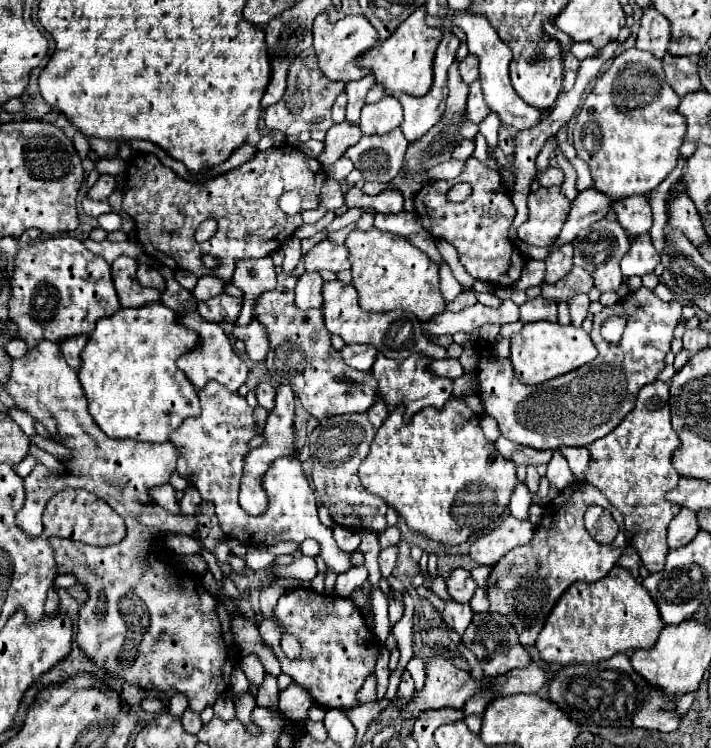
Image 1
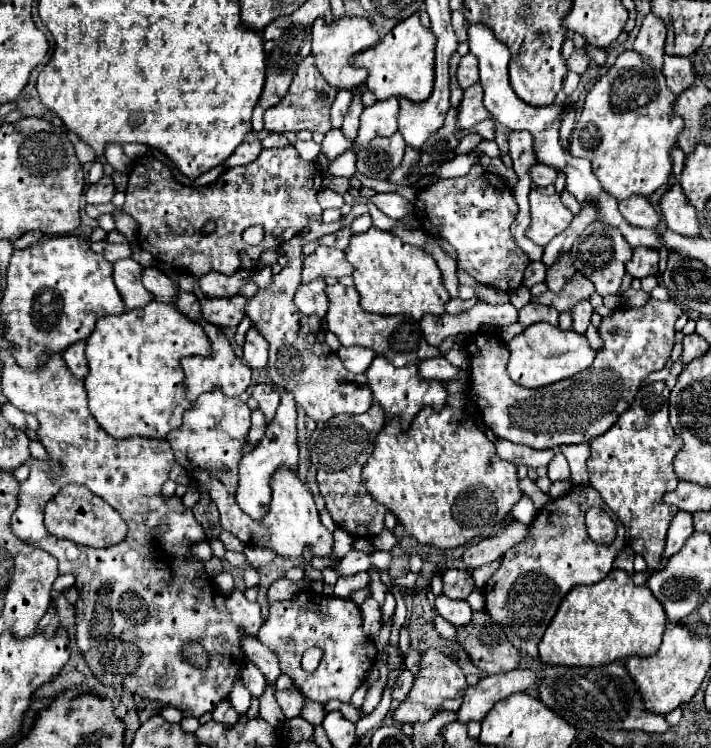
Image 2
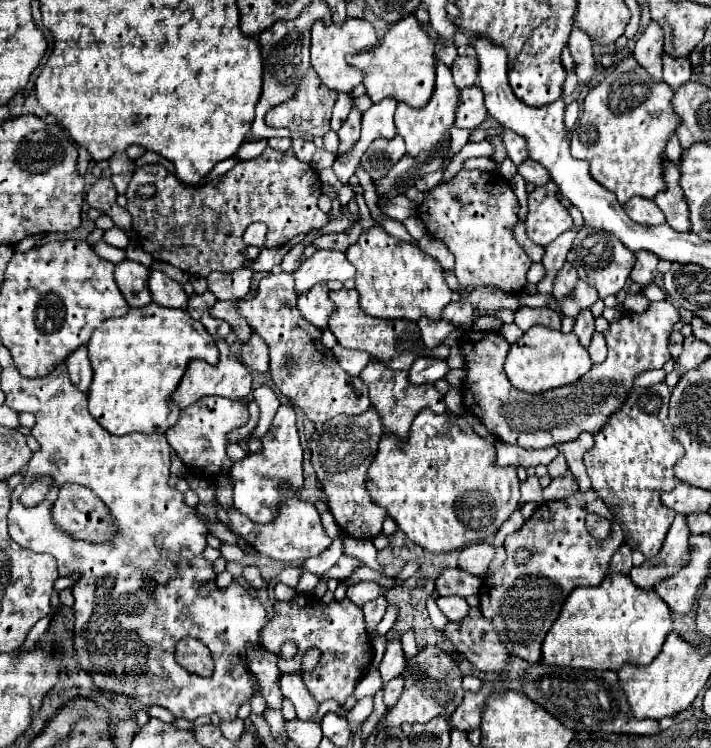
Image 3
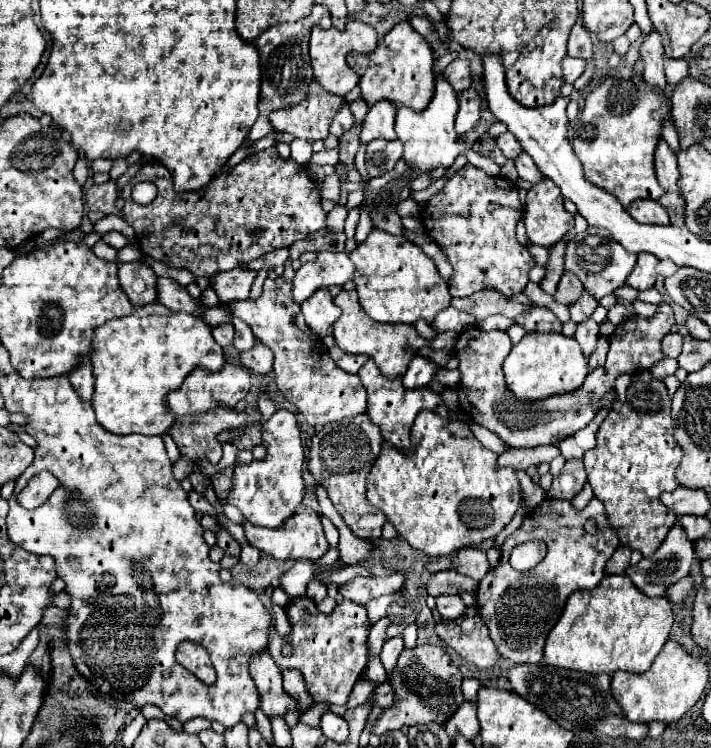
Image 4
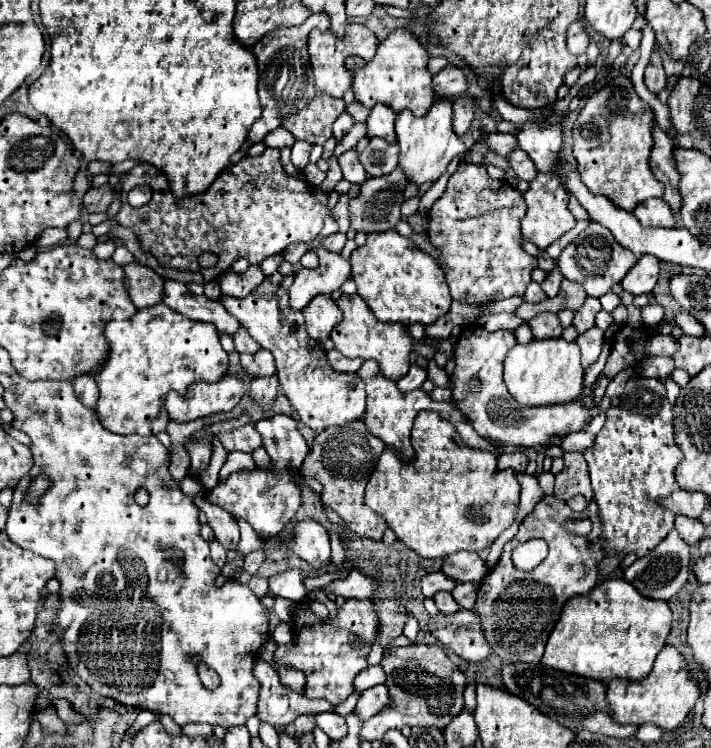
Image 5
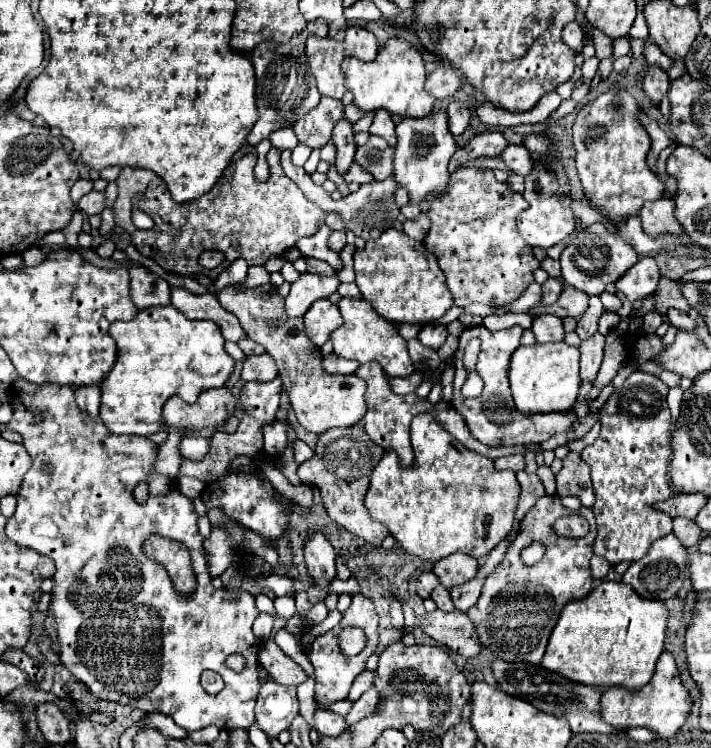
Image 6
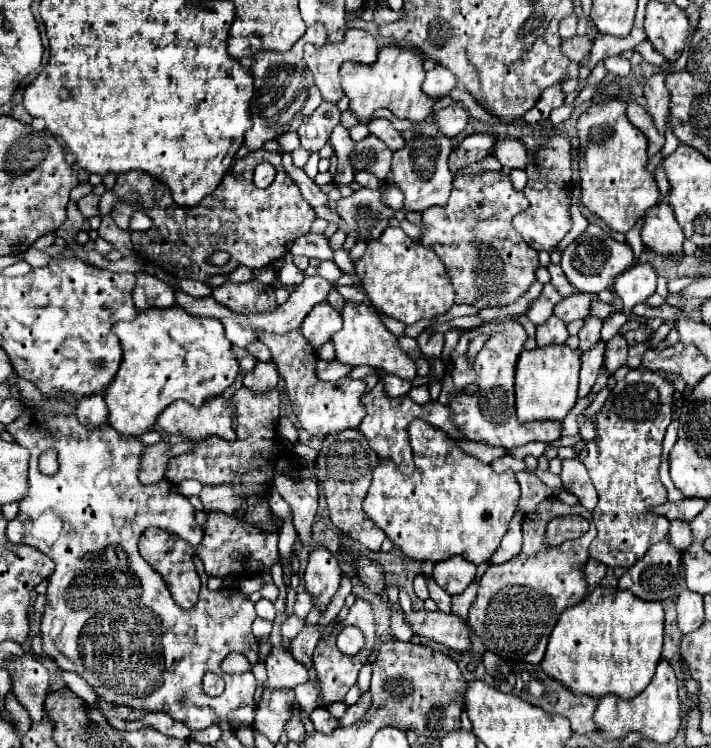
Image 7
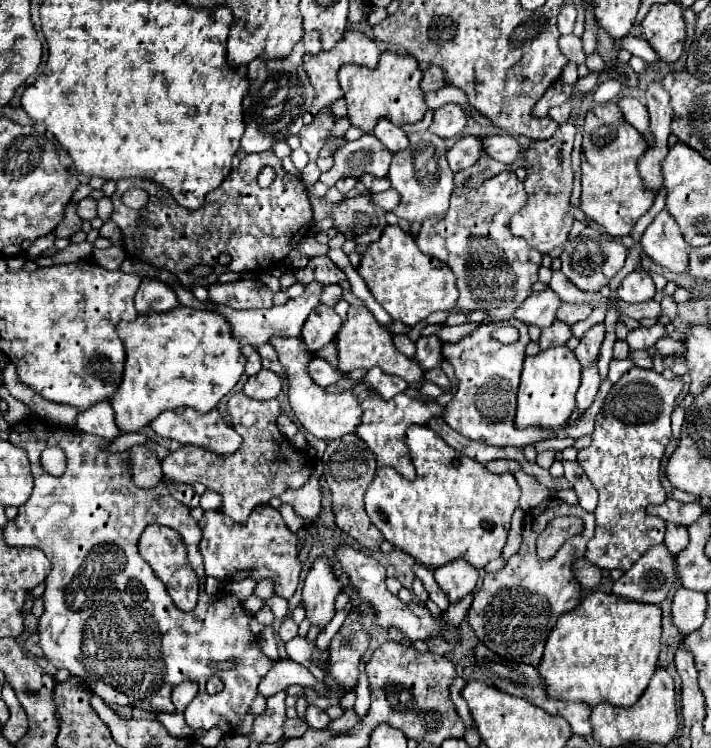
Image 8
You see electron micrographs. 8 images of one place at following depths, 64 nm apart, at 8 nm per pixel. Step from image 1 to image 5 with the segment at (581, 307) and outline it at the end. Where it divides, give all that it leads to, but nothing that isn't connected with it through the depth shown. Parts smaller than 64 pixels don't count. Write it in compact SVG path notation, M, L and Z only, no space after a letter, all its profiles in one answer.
M592 326L590 330L578 334L576 342L582 350L582 364L584 364L584 368L588 368L600 356L602 342L604 342L604 332L598 326Z

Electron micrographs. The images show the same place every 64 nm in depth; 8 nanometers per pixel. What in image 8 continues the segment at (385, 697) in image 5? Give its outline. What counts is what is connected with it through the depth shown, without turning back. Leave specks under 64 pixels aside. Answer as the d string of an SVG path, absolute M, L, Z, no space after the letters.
M354 708L346 710L338 720L332 720L332 724L328 726L332 732L346 732L350 728L354 728L358 724L358 714Z

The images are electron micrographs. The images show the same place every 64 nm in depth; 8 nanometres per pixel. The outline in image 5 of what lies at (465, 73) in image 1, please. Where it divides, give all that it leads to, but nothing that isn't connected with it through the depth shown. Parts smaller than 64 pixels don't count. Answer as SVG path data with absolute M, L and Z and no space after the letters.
M446 66L442 72L436 74L434 78L434 88L438 94L444 94L444 96L462 96L466 90L468 90L468 80L466 80L466 74L464 74L464 68L462 66Z

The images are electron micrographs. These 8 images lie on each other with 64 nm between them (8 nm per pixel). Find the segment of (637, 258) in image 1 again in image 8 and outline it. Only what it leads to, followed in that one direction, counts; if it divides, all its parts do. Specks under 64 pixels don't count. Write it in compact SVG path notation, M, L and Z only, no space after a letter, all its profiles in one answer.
M630 272L622 284L618 286L618 296L620 300L624 302L630 302L630 304L636 304L636 302L646 302L646 300L652 300L652 296L656 294L656 288L654 288L654 280L650 278L648 272Z

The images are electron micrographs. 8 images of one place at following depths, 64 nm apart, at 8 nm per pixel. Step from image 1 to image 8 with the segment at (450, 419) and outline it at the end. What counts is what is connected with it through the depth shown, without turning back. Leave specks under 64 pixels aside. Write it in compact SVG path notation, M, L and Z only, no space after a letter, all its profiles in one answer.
M426 424L408 426L406 444L410 448L410 458L416 466L416 478L406 480L390 466L382 466L376 470L374 482L364 496L364 506L372 524L382 530L384 538L390 544L410 554L418 564L430 564L432 568L438 568L450 560L464 558L472 566L484 568L490 560L500 556L506 544L510 518L518 508L520 498L520 486L516 484L516 478L508 472L492 474L484 464L478 464L476 460L458 454Z

